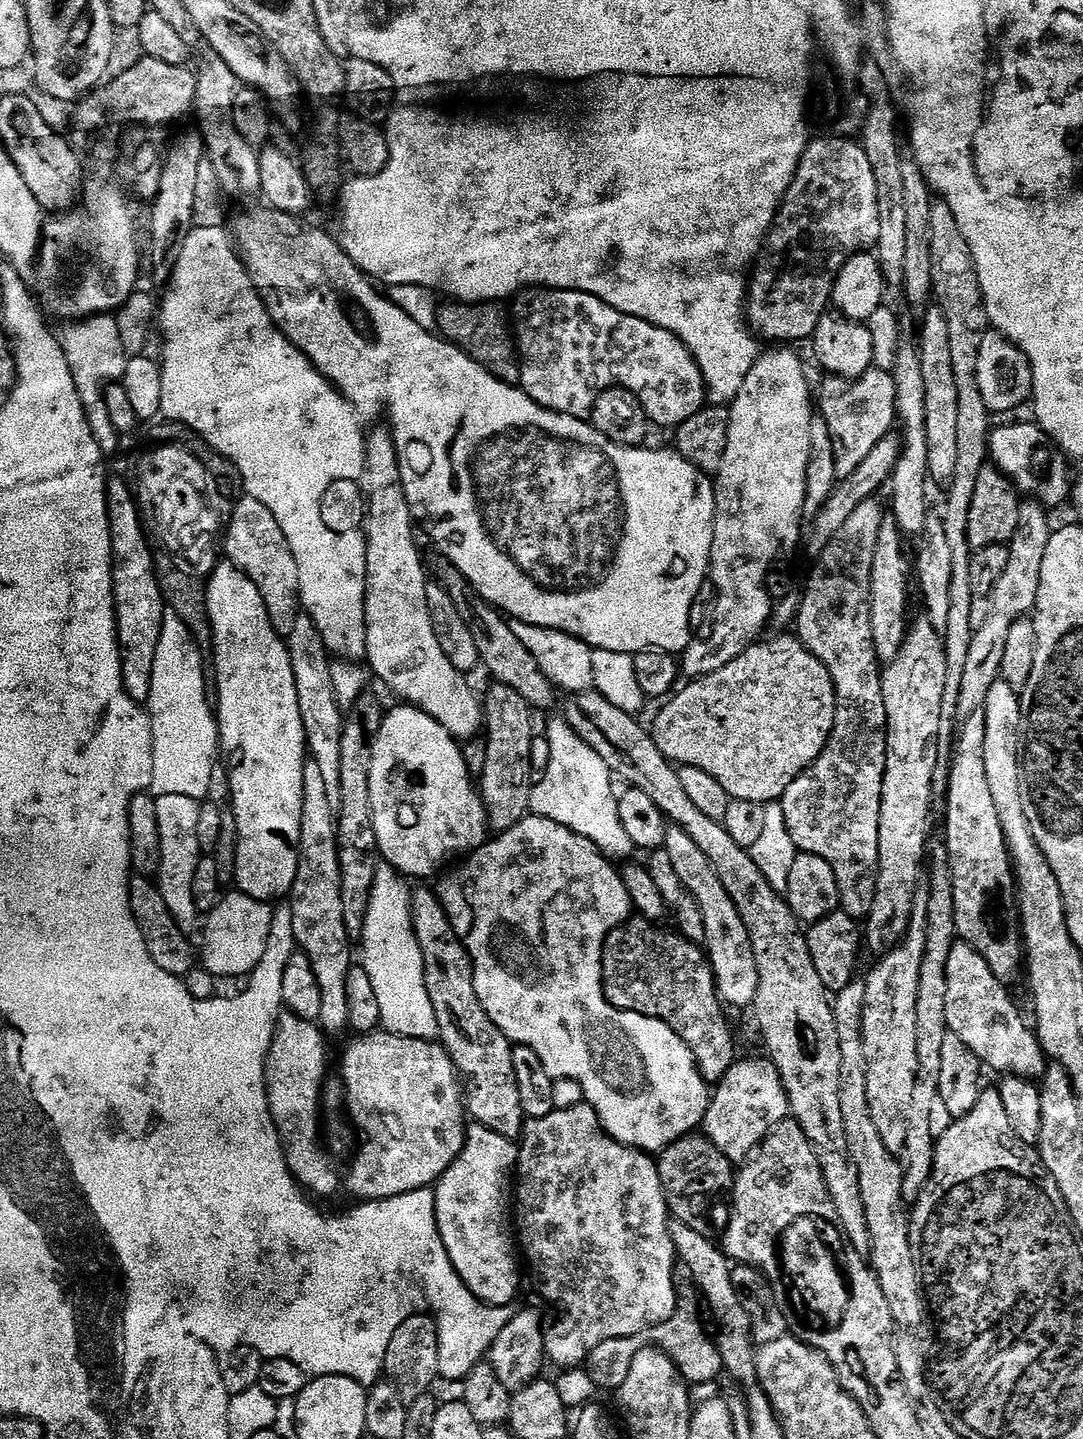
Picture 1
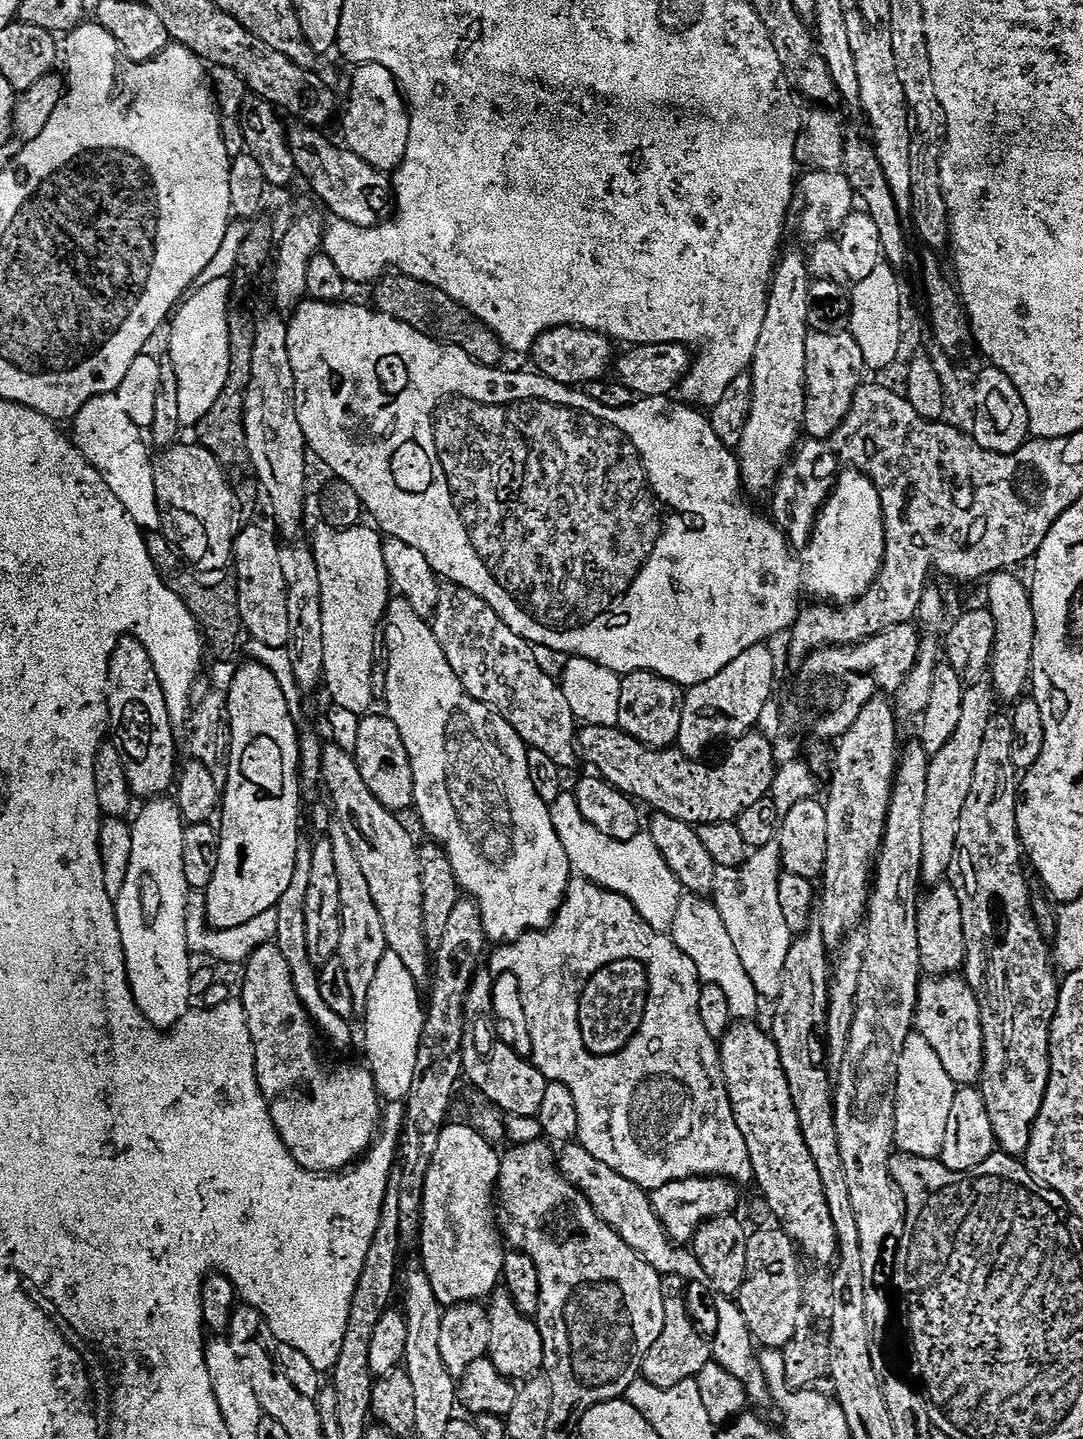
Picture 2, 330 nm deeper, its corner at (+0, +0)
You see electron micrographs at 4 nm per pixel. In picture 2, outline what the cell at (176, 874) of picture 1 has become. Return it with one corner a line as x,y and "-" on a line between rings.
152,798
147,801
148,804
140,813
135,813
136,820
132,824
132,837
134,838
134,847
130,849
130,866
126,870
126,882
124,883
124,890
122,893
122,901
124,900
124,908
122,904
122,931
128,935
128,944
124,948
124,957
126,958
126,970
128,971
128,981
132,987
132,997
138,1006
138,1010
150,1023
161,1030
171,1030
174,1025
180,1021
185,1014
190,1011
190,1004
188,1000
193,999
192,991
190,990
190,978
194,971
193,957
190,955
187,946
186,936
186,906
188,893
190,891
188,883
186,882
186,870
182,862
182,850
184,849
184,830
186,821
180,812
179,803
175,799
169,798

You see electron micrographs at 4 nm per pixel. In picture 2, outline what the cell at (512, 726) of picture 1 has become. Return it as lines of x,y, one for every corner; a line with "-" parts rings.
464,896
454,906
446,925
445,937
437,945
434,956
432,992
428,997
423,1038
420,1039
418,1061
415,1062
415,1077
408,1093
406,1130
402,1136
402,1173
398,1182
406,1184
412,1196
418,1196
418,1188
424,1188
425,1176
430,1162
438,1150
438,1138
447,1124
452,1096
464,1068
464,1008
473,978
481,969
482,956
488,947
485,927
482,926
481,908
471,897

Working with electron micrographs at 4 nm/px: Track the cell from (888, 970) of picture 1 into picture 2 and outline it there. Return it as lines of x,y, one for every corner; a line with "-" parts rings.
972,686
965,691
964,701
962,702
962,718
958,723
958,728
950,740
946,742
946,746
931,757
928,766
926,810
922,810
922,870
920,871
921,881
928,886
941,883
947,877
944,875
951,868
953,871
954,861
958,856
956,843
960,833
962,810
966,810
966,798
970,798
970,790
974,786
974,770
978,766
978,754
982,751
982,738
986,738
986,726
990,726
993,715
997,711
997,701
989,689
988,692
984,689
984,686

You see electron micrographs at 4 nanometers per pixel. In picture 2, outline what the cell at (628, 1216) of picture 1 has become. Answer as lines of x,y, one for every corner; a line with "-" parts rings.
539,1139
536,1141
532,1141
529,1144
517,1144
515,1146
509,1147
509,1152
506,1151
501,1155
500,1158
500,1173
498,1174
498,1182
496,1183
496,1191
498,1193
498,1224
499,1227
502,1229
502,1236
503,1239
506,1241
507,1247
509,1249
515,1250
517,1252
524,1252
527,1256
529,1256
532,1261
534,1262
534,1266
538,1270
538,1282
540,1286
550,1286
550,1282
560,1282
560,1278
562,1278
562,1274
580,1274
580,1276
576,1276
576,1286
570,1286
570,1296
568,1298
564,1298
566,1302
562,1302
562,1316
560,1316
560,1320
562,1320
562,1332
574,1332
574,1336
576,1338
582,1338
582,1344
586,1342
586,1354
584,1354
584,1346
576,1346
574,1350
576,1350
576,1354
574,1354
574,1360
576,1360
576,1372
578,1372
578,1376
582,1376
582,1380
584,1380
584,1390
588,1390
588,1394
590,1394
591,1400
597,1400
598,1398
607,1398
607,1400
618,1400
621,1399
627,1393
628,1387
632,1382
636,1380
637,1377
641,1375
643,1366
644,1366
644,1359
647,1356
647,1352
651,1350
655,1343
660,1342
660,1336
663,1334
664,1330
664,1314
663,1314
663,1282
661,1273
655,1272
649,1264
645,1262
644,1259
634,1250
632,1247
626,1243
623,1238
618,1235
613,1228
606,1222
602,1222
602,1218
598,1218
598,1214
594,1210
594,1206
590,1206
590,1202
587,1198
584,1197
583,1192
579,1192
577,1188
575,1188
572,1183
567,1180
563,1174
561,1174
560,1169
558,1167
558,1156
557,1153
554,1151
552,1153
553,1145
551,1143
545,1142
543,1139

